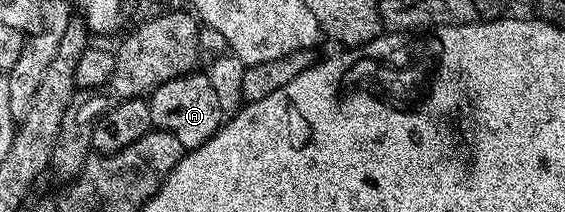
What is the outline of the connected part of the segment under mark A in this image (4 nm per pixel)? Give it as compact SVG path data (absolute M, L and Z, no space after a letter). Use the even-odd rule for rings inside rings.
M203 72L178 74L176 78L162 82L151 91L147 107L151 113L152 127L177 136L187 150L195 150L205 144L205 140L212 138L225 121L225 112L217 100L217 92L213 92L213 84Z

